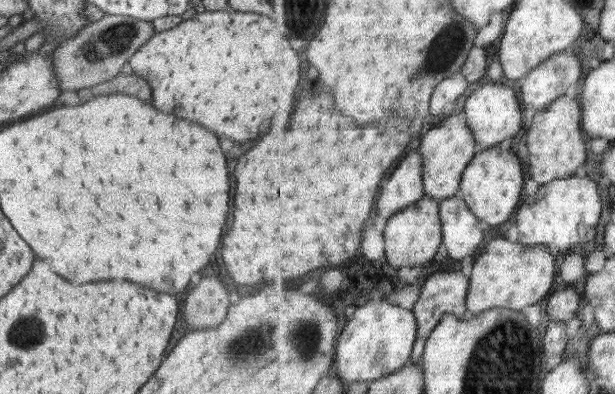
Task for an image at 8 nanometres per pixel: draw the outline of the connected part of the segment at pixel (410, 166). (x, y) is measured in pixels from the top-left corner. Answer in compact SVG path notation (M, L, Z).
M418 151L408 155L384 185L378 198L379 215L389 220L409 206L419 204L426 196L424 155Z

